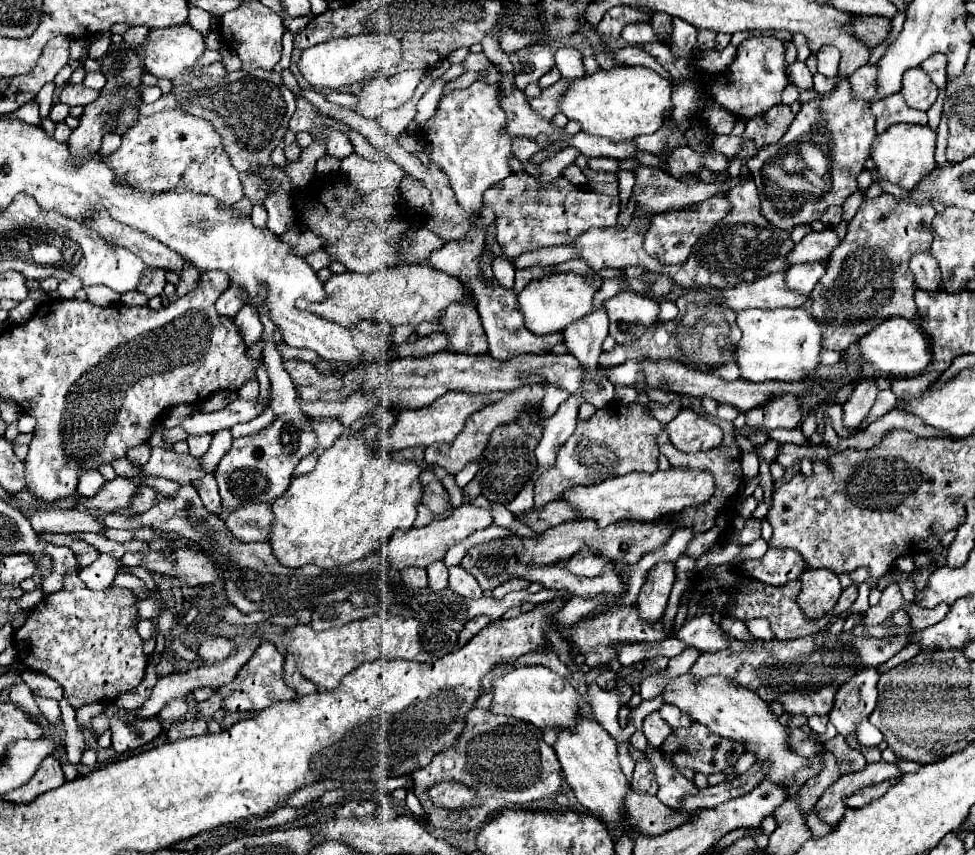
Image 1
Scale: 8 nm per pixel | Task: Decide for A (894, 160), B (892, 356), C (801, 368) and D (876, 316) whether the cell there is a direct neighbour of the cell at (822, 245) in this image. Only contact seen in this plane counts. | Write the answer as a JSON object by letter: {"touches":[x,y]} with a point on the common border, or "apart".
{"A":"apart","B":"apart","C":"apart","D":{"touches":[833,249]}}

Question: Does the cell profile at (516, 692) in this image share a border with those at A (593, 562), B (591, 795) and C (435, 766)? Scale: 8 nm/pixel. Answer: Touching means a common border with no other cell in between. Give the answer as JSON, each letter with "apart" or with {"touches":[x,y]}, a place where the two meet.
{"A":"apart","B":{"touches":[575,724]},"C":{"touches":[515,718]}}

